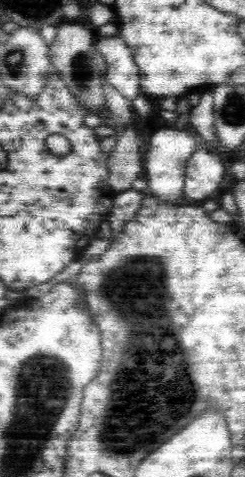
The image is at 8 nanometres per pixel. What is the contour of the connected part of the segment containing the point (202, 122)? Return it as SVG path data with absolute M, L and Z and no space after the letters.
M202 89L194 94L194 99L189 122L202 138L212 142L216 138L213 94L210 89Z

